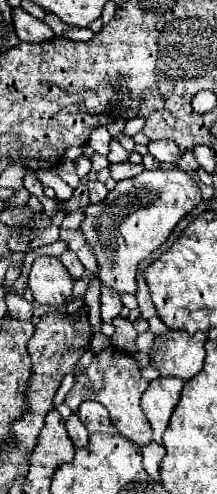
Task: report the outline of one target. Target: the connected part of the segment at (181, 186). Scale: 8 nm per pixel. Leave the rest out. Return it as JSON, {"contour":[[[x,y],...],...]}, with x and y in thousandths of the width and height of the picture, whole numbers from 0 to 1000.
{"contour":[[[724,342],[548,366],[475,411],[401,415],[373,472],[447,516],[465,573],[521,581],[539,593],[622,593],[631,536],[760,492],[806,455],[926,407],[926,383],[871,350],[825,342]]]}

